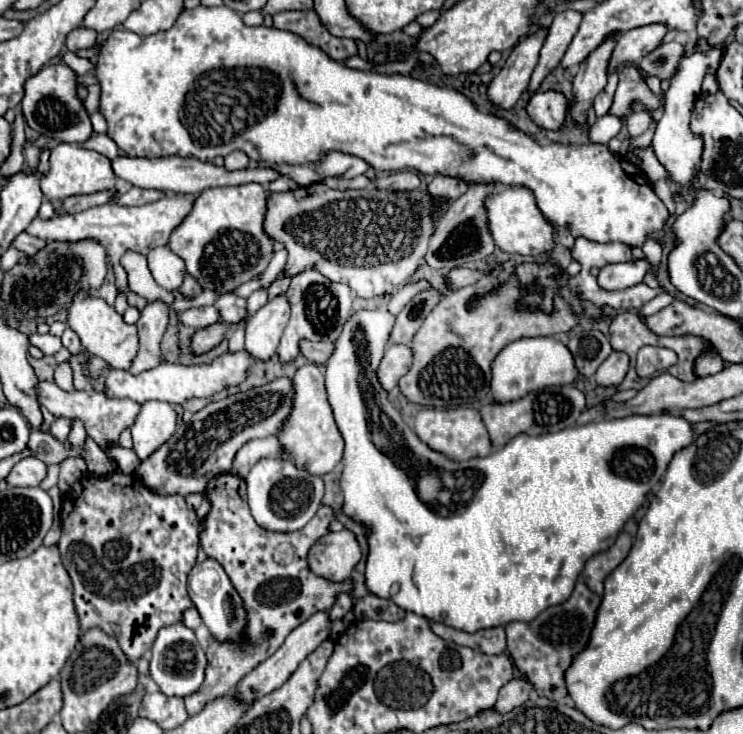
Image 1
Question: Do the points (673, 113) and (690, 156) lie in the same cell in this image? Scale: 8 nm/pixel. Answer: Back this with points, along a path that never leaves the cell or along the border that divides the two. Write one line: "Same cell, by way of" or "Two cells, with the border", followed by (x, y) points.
Same cell, by way of (682, 136)

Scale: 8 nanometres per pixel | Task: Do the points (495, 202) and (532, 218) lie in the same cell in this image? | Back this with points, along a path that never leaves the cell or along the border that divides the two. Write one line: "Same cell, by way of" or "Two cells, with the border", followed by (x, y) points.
Same cell, by way of (526, 226)

